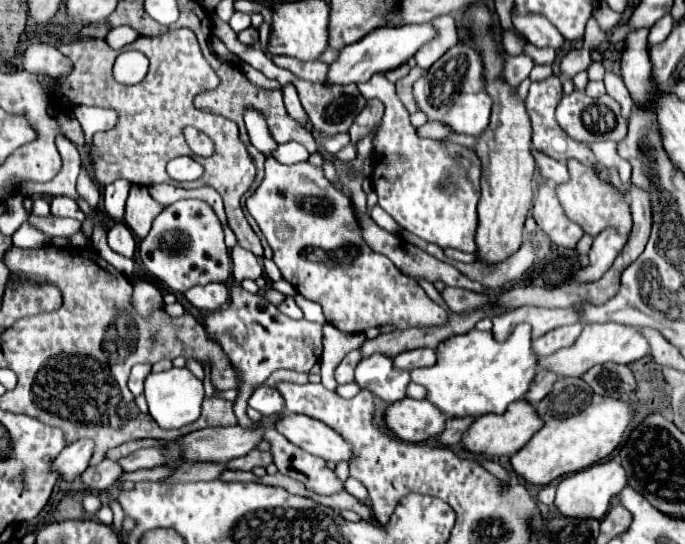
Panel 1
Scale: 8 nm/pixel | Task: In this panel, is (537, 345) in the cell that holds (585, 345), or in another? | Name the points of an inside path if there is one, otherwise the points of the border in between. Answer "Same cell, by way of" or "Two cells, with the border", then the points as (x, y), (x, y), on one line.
Two cells, with the border (538, 360), (559, 352), (560, 348), (572, 346), (580, 337), (583, 323)

